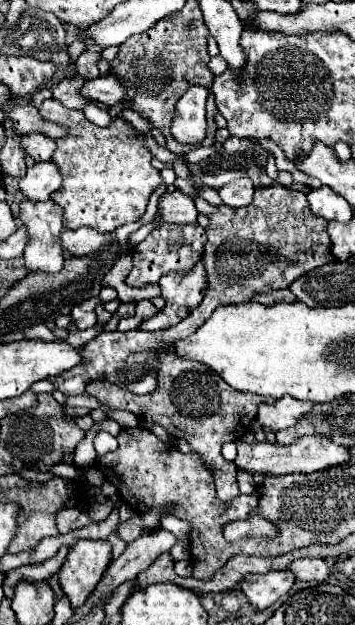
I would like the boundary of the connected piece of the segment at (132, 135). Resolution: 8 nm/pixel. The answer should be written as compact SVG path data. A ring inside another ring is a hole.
M53 98L41 104L39 114L49 122L67 126L65 138L55 140L57 150L51 158L63 176L61 188L51 194L51 200L63 208L63 226L69 230L89 226L97 232L113 232L127 222L139 220L145 214L149 196L163 182L159 170L151 164L155 156L145 146L145 136L121 116L107 128L99 128L81 110L69 110Z

